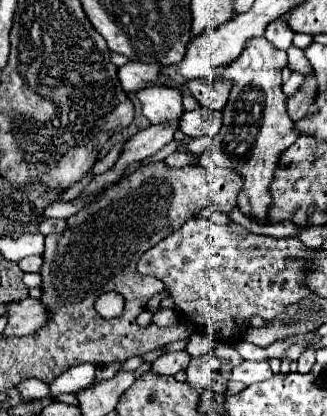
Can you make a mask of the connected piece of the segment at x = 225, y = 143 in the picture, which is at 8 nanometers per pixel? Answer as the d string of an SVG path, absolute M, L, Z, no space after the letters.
M265 37L247 41L239 59L225 67L223 79L231 81L231 95L223 109L223 129L213 137L211 147L201 155L203 167L225 167L243 177L237 207L247 215L267 225L271 205L269 185L279 161L279 155L295 143L293 121L287 115L287 97L281 91L281 69L287 65L287 53L275 49Z

